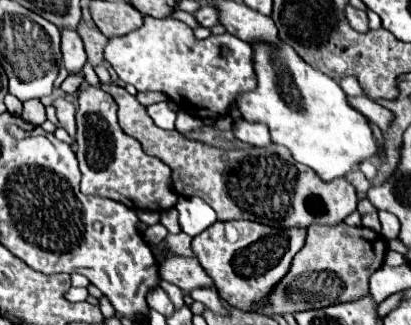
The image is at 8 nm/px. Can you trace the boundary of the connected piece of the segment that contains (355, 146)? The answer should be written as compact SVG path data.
M253 41L251 47L257 87L237 97L243 119L265 123L271 141L287 147L299 163L311 167L323 181L345 177L349 169L375 155L377 141L367 119L349 107L345 93L335 79L307 65L293 47L283 41L277 45Z

